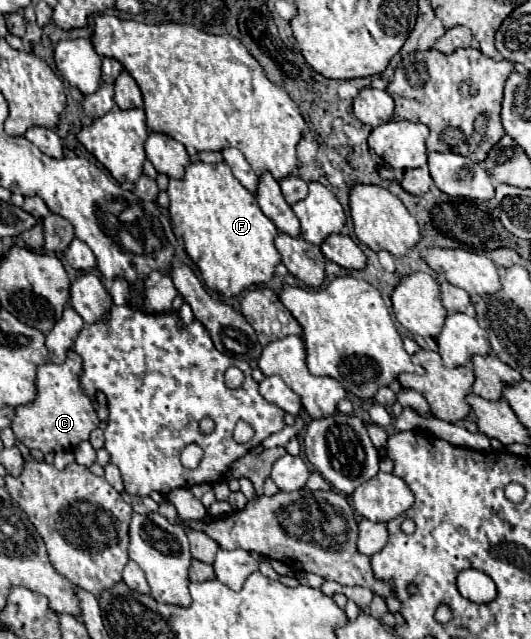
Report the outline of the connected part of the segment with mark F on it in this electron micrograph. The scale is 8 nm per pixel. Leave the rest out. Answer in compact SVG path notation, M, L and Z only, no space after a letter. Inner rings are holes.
M220 161L214 165L190 163L182 179L170 179L170 219L180 227L186 253L196 263L204 283L224 297L232 297L250 285L268 283L280 253L274 247L276 225L262 213L252 191L248 191Z

